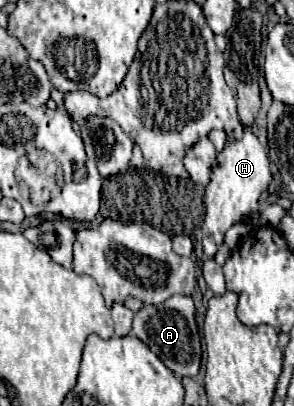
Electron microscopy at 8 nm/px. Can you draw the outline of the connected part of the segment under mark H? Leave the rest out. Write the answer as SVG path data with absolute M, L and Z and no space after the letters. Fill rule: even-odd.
M244 125L242 137L228 135L226 147L216 153L216 165L212 167L210 183L206 185L206 197L204 197L206 217L204 217L204 225L202 225L202 235L204 235L202 245L204 245L204 253L208 257L216 255L216 251L224 239L224 233L234 223L240 223L246 215L250 215L252 211L258 211L258 199L268 189L270 181L272 181L270 161L268 161L266 149L258 141L254 129L250 125Z

